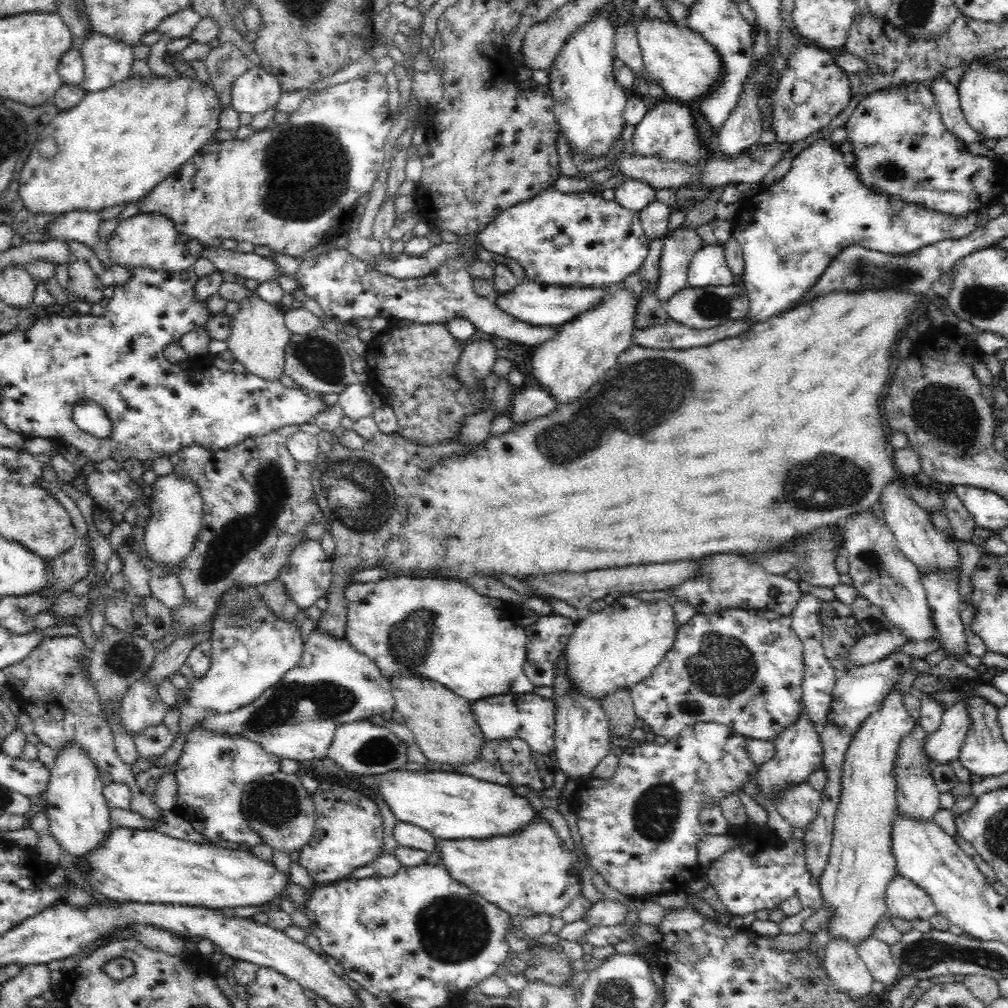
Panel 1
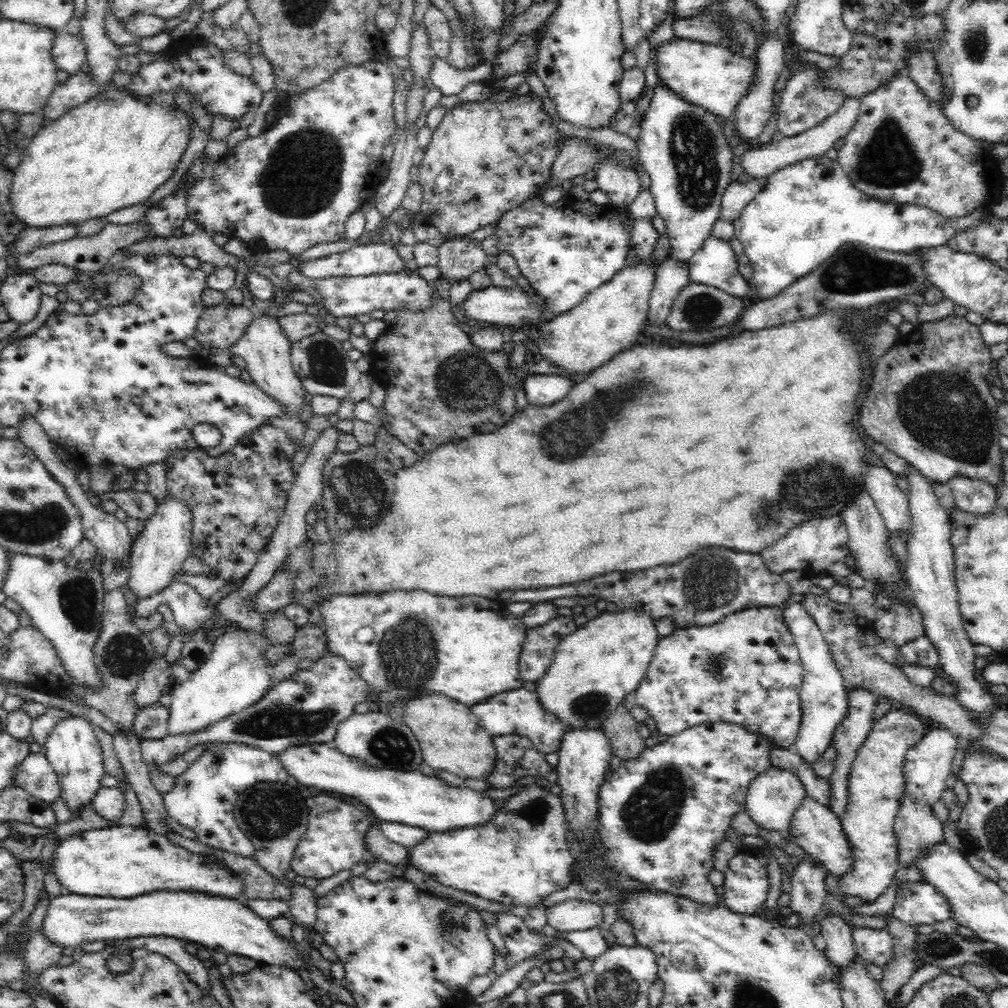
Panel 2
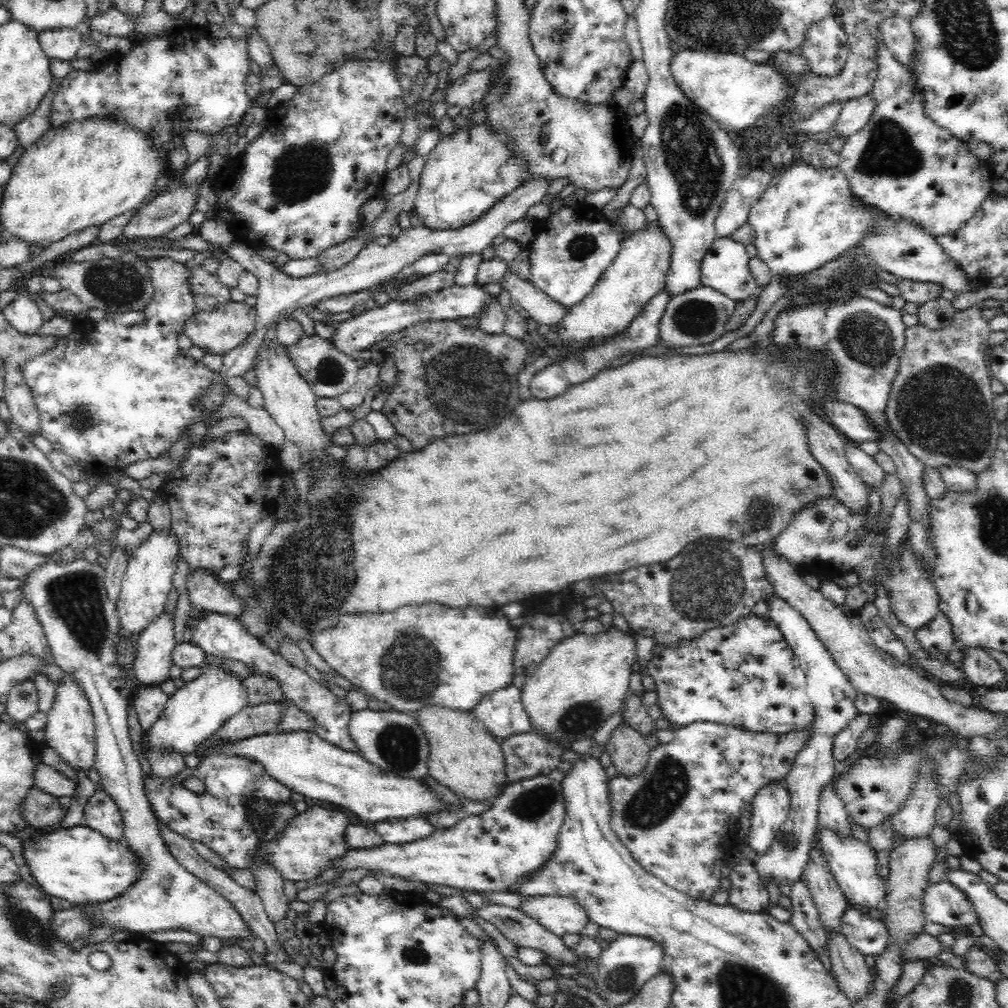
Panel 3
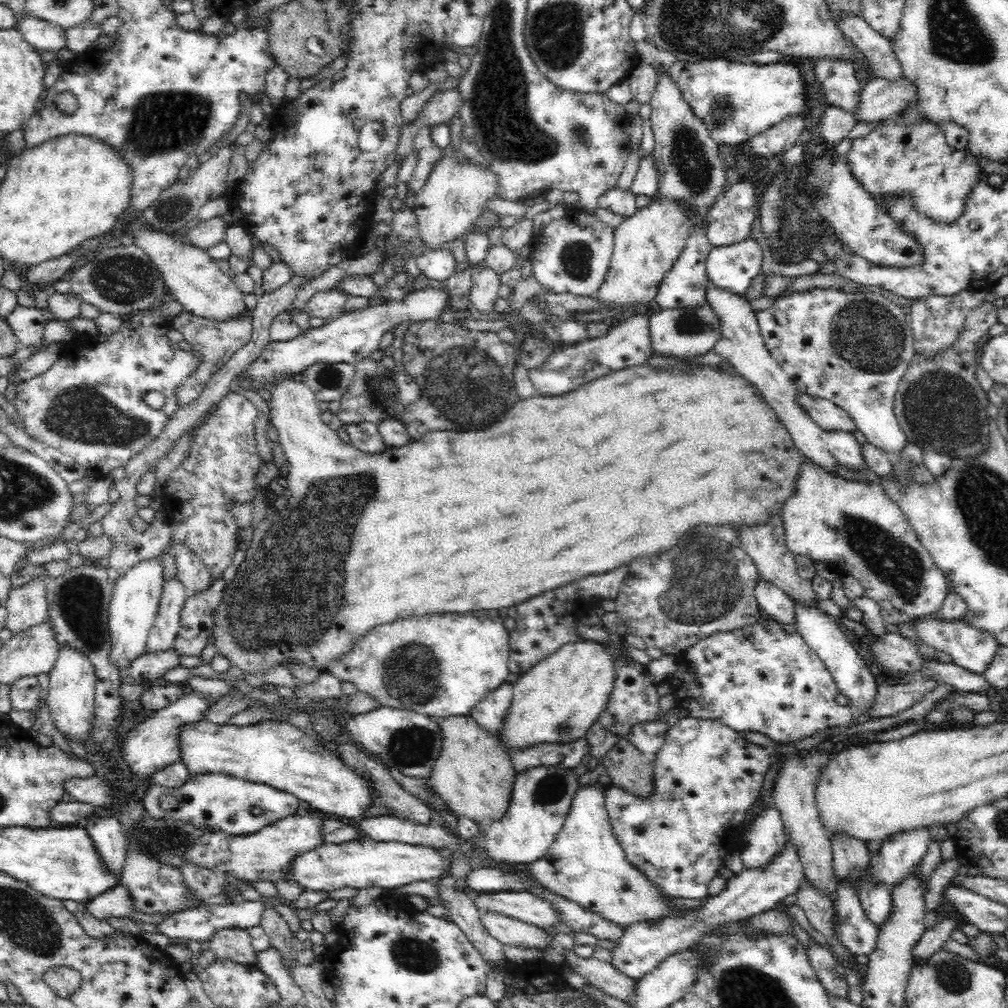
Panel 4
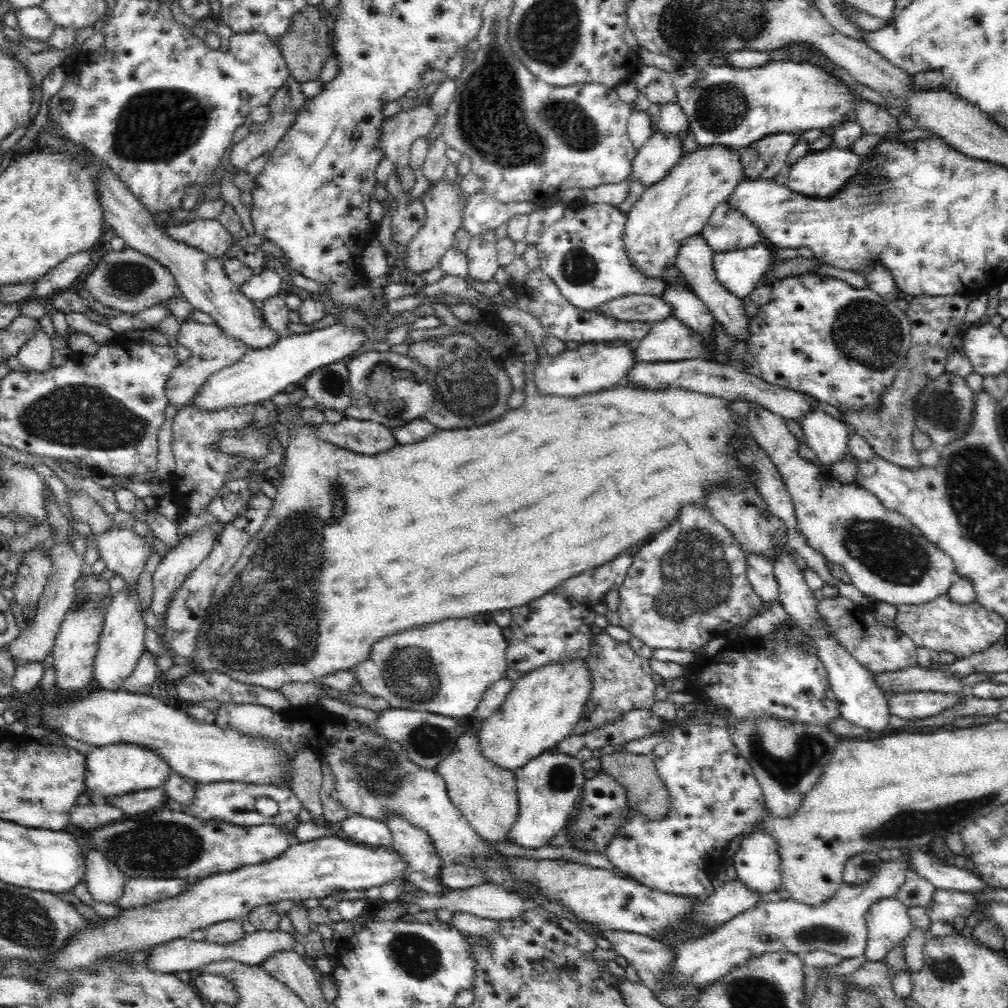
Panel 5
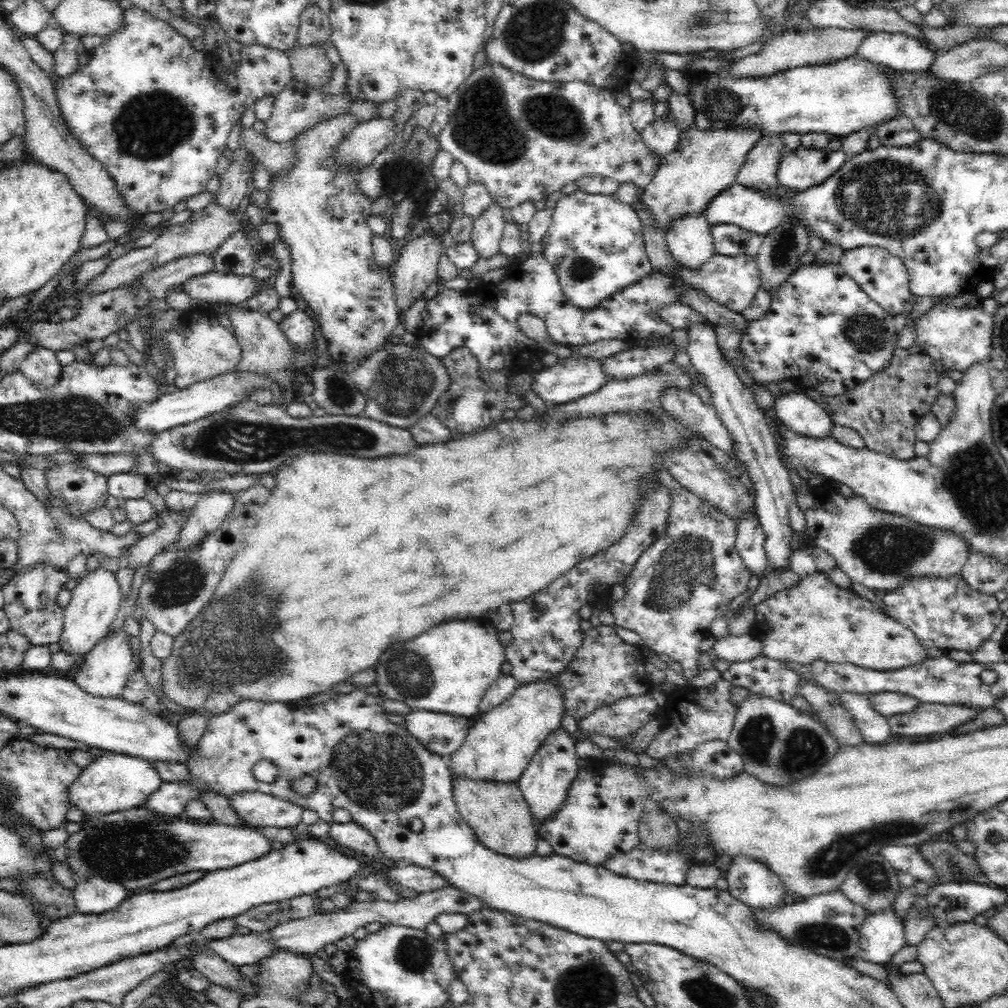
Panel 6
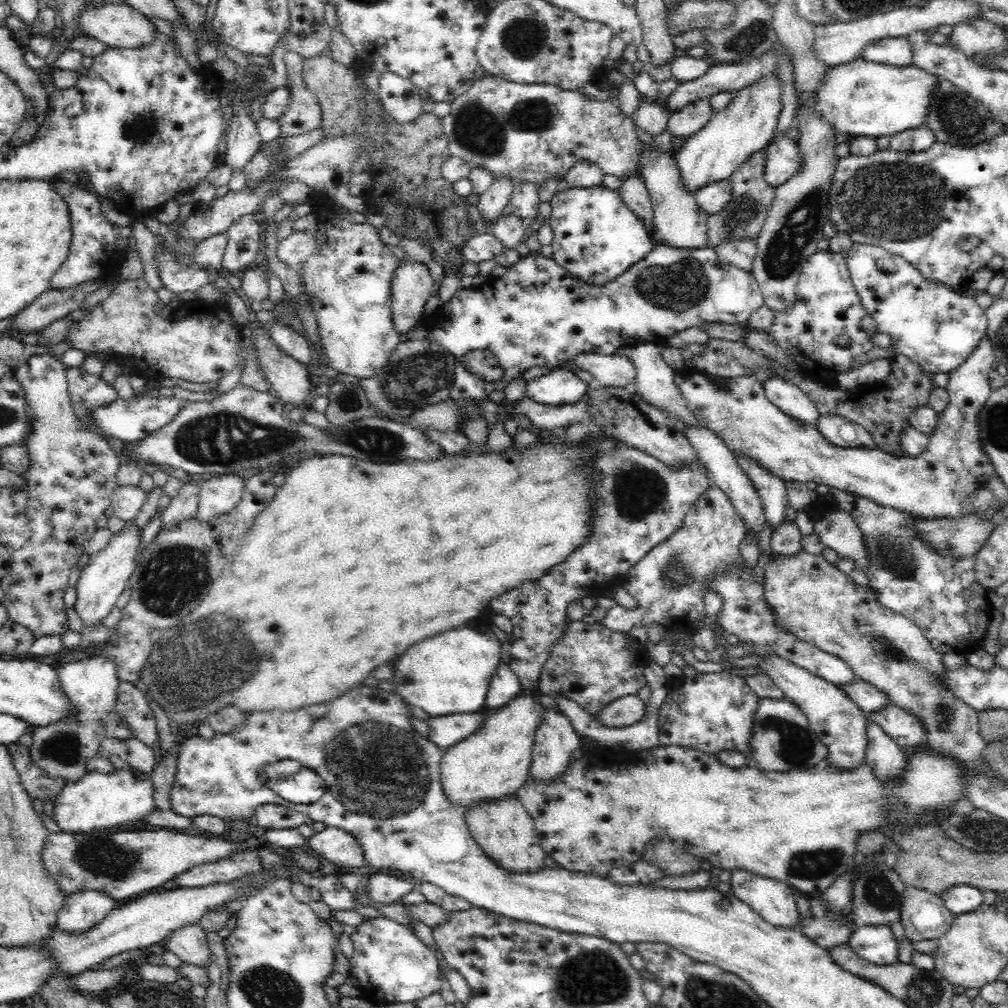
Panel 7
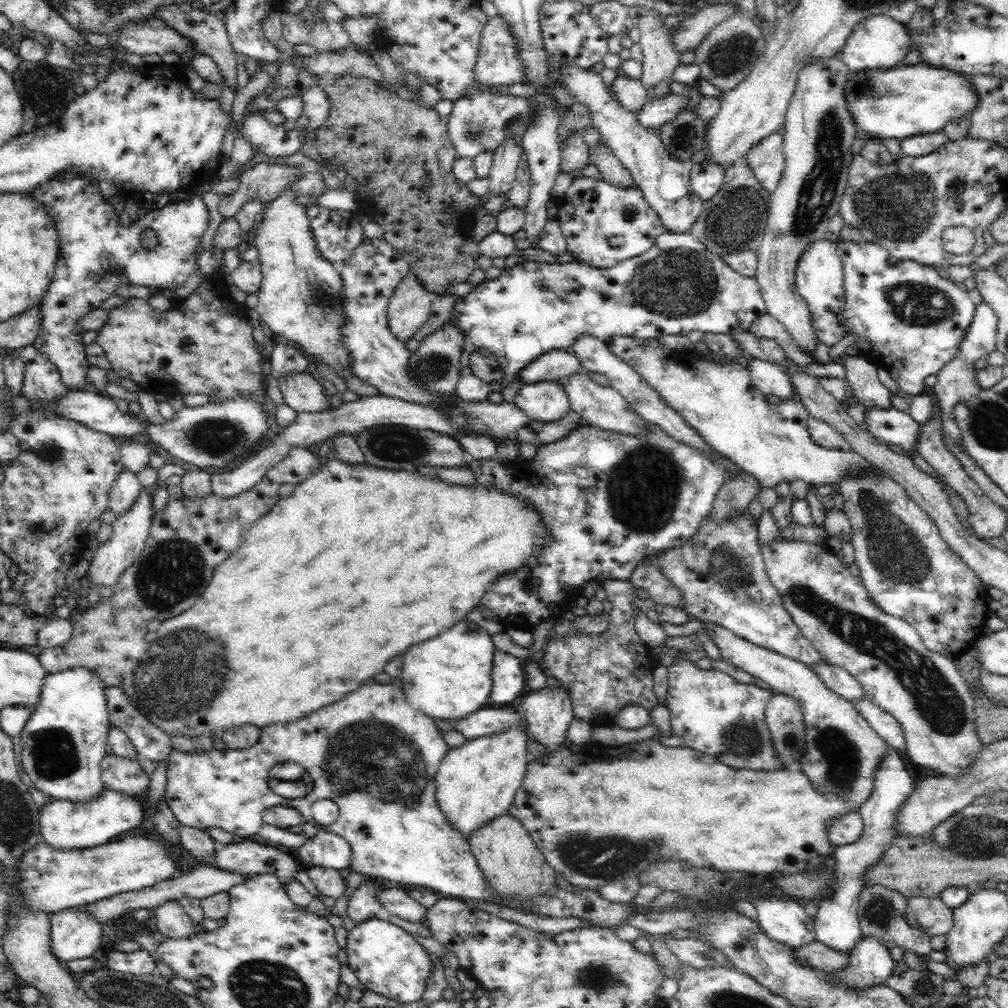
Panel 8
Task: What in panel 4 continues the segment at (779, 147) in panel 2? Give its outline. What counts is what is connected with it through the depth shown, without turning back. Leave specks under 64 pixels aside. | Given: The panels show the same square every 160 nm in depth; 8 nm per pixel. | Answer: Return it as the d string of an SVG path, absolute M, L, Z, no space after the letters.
M904 76L896 81L870 78L860 93L856 122L876 122L893 117L906 105L916 102L917 94L915 84Z

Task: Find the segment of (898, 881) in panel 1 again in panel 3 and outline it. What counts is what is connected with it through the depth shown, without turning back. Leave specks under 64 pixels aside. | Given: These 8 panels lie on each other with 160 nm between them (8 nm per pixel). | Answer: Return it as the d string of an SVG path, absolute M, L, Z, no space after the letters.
M938 882L923 895L923 915L926 920L946 927L970 927L976 923L975 911L966 895L951 883Z

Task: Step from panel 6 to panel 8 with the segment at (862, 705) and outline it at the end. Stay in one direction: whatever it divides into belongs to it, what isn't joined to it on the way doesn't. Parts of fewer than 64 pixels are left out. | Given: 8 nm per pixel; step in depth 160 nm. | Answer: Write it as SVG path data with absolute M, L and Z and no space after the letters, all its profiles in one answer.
M890 747L876 773L870 798L859 808L858 813L863 818L863 833L850 845L834 847L831 854L835 866L835 886L824 897L819 905L815 923L815 938L824 947L838 952L850 954L864 938L860 925L859 895L863 890L865 873L874 867L882 852L890 846L894 838L894 814L902 806L902 802L910 795L914 781L906 771L906 765L898 757L897 749Z

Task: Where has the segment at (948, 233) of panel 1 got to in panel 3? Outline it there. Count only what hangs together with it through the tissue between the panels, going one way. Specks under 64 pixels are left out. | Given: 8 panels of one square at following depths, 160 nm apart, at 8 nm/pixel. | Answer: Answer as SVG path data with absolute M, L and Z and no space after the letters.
M802 161L802 164L783 168L782 172L778 172L778 176L772 177L768 189L751 206L747 221L756 234L753 243L757 255L767 264L772 276L790 279L790 276L796 274L812 272L838 258L848 248L857 246L859 241L872 232L872 226L876 224L878 216L880 215L860 206L857 200L853 199L850 183L838 167L817 168Z

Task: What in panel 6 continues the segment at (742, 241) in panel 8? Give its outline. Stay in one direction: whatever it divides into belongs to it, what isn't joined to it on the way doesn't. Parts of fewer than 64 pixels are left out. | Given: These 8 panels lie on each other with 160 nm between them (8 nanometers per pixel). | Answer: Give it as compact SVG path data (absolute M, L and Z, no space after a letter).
M764 135L746 155L734 182L759 194L776 196L782 150L779 135Z

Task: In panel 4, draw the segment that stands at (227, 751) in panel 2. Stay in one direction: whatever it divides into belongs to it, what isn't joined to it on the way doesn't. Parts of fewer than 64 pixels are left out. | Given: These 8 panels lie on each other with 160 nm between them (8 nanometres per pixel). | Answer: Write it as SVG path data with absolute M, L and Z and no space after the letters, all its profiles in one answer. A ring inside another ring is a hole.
M199 774L199 775L193 775L191 778L188 778L185 783L181 787L175 788L172 790L171 788L164 788L162 786L158 786L157 784L154 784L152 781L150 781L148 784L145 785L144 791L143 791L143 807L144 810L146 810L146 814L153 816L154 818L170 818L171 820L176 821L183 821L183 824L192 824L192 825L198 825L198 826L206 826L207 828L214 828L218 829L222 833L231 834L232 837L238 837L238 836L245 836L246 834L254 834L257 833L258 830L261 828L264 828L265 826L268 826L270 824L274 824L274 822L278 822L279 820L282 820L283 818L294 816L298 810L298 798L296 798L293 794L290 794L286 791L276 790L273 786L268 786L266 783L257 783L257 782L250 782L247 779L239 779L234 777L233 775L217 775L217 774ZM172 795L176 800L178 801L178 805L176 808L170 809L164 809L160 806L160 796L168 796Z

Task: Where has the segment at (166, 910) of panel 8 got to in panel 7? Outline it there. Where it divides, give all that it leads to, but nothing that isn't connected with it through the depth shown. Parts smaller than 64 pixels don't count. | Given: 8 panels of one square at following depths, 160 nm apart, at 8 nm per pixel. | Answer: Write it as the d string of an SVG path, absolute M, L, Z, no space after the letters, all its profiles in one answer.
M199 924L184 925L181 929L174 930L168 937L167 949L181 958L182 962L196 964L200 968L208 966L210 962L205 932Z

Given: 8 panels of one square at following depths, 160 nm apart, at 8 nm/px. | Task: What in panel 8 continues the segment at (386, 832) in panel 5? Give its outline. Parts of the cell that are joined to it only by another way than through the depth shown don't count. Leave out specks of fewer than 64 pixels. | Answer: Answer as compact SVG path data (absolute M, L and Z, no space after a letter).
M318 830L314 837L310 837L302 846L297 847L295 853L304 864L312 864L312 867L340 871L350 865L350 845L332 831Z

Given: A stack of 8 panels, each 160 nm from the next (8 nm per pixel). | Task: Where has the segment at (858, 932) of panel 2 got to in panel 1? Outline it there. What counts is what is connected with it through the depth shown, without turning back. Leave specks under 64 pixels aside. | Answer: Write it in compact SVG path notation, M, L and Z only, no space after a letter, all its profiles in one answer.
M869 937L857 946L857 952L866 963L873 980L893 985L900 978L899 968L892 957L891 946L886 942Z

